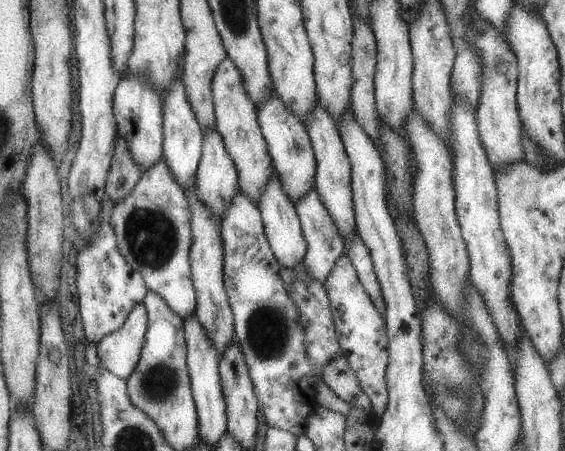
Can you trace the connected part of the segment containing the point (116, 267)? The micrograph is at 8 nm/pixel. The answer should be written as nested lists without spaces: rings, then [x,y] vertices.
[[[106,217],[102,218],[90,241],[77,253],[75,277],[75,287],[79,295],[79,313],[83,323],[82,329],[88,342],[97,343],[102,337],[123,324],[127,314],[135,305],[142,303],[144,295],[148,292],[143,278],[133,271],[129,264],[126,264],[125,258],[119,253],[115,234]]]

